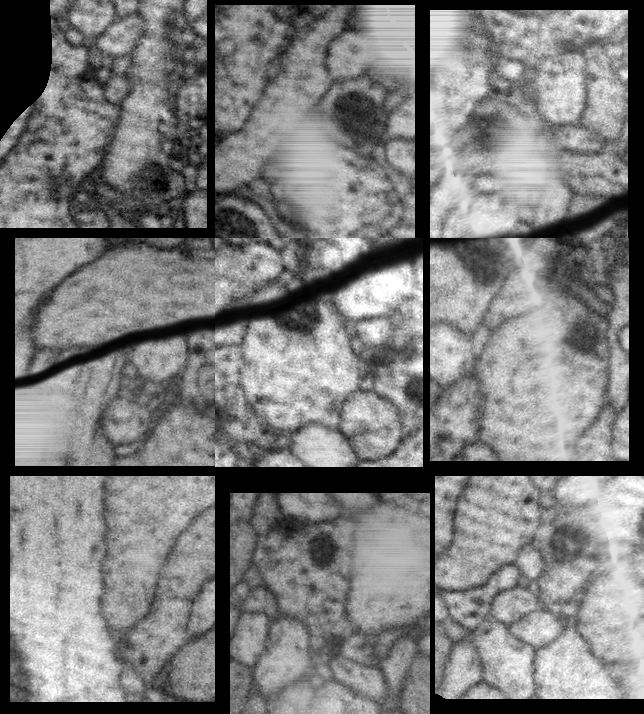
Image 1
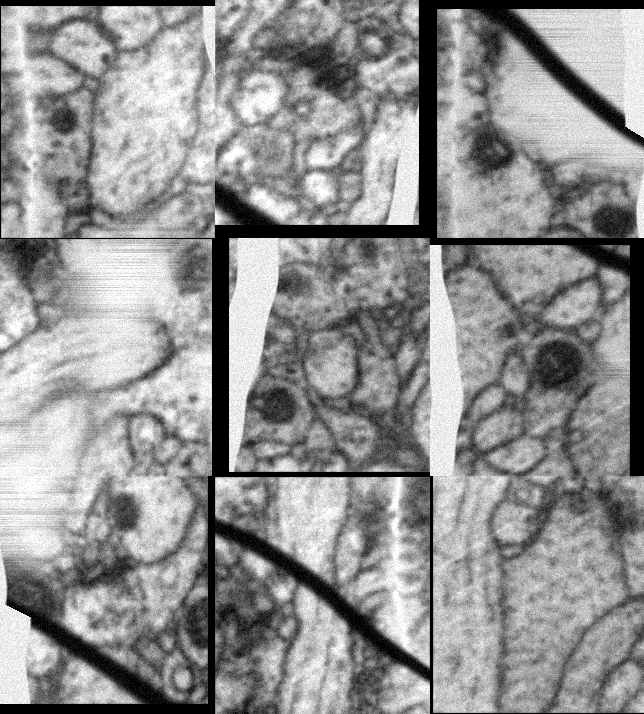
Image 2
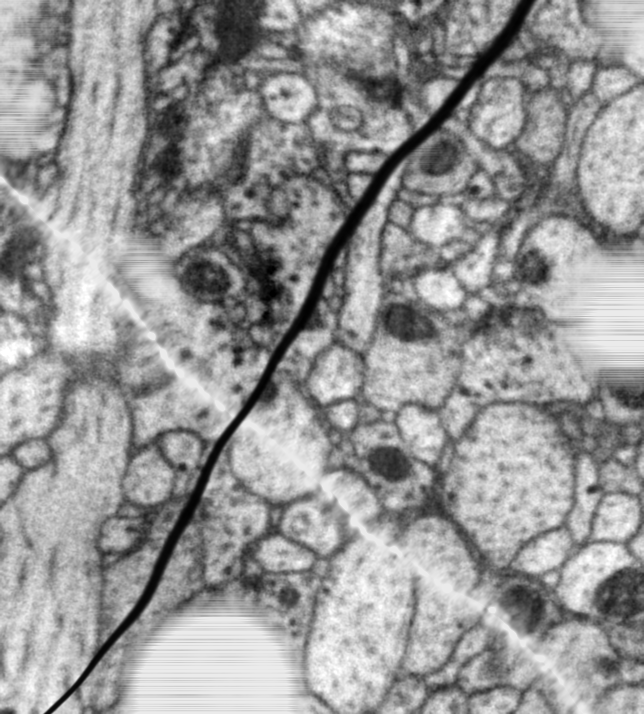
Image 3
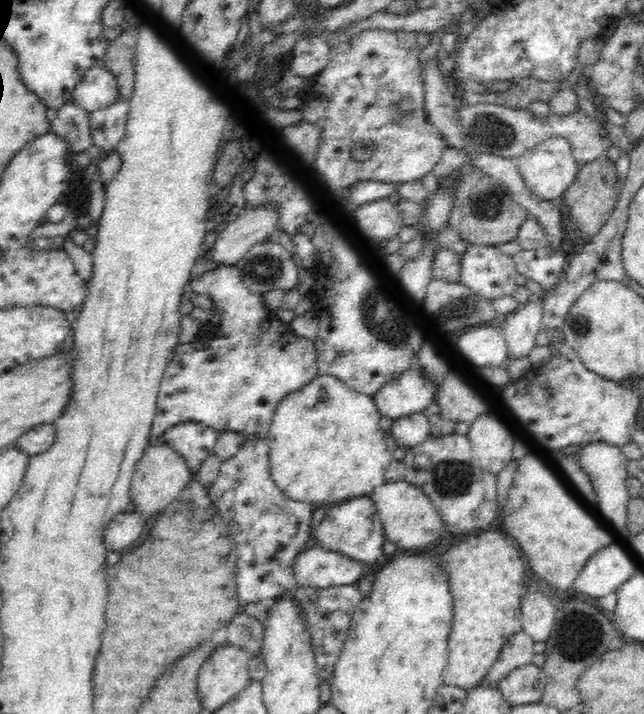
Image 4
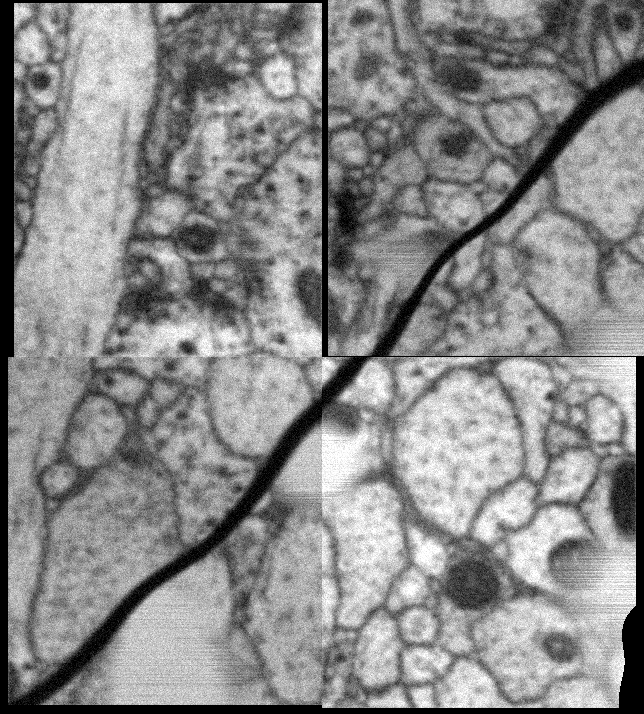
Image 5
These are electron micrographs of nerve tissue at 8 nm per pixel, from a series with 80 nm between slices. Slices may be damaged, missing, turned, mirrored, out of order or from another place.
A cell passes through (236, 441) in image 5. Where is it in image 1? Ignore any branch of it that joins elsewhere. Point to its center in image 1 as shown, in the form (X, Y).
(297, 357)

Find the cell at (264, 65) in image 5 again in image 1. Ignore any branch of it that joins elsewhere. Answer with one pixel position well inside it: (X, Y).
(348, 57)

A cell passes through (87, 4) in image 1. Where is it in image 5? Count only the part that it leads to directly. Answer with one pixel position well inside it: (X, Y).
(30, 46)

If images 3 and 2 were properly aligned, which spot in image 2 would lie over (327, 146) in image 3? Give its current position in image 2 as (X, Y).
(281, 141)

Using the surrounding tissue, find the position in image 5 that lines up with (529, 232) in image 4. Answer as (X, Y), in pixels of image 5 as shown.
(498, 176)

